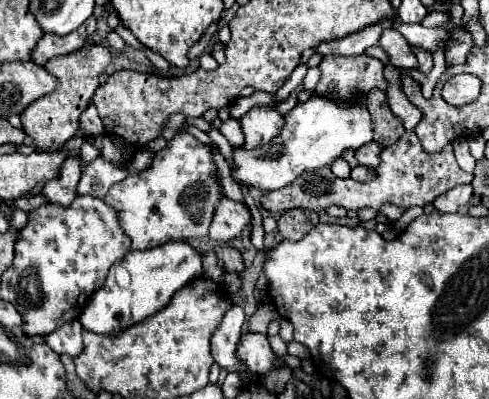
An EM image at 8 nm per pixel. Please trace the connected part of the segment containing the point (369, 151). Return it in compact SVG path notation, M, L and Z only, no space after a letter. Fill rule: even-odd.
M372 141L372 143L356 149L356 159L358 159L360 165L370 167L370 169L376 169L378 163L380 163L380 151L382 151L382 147Z

